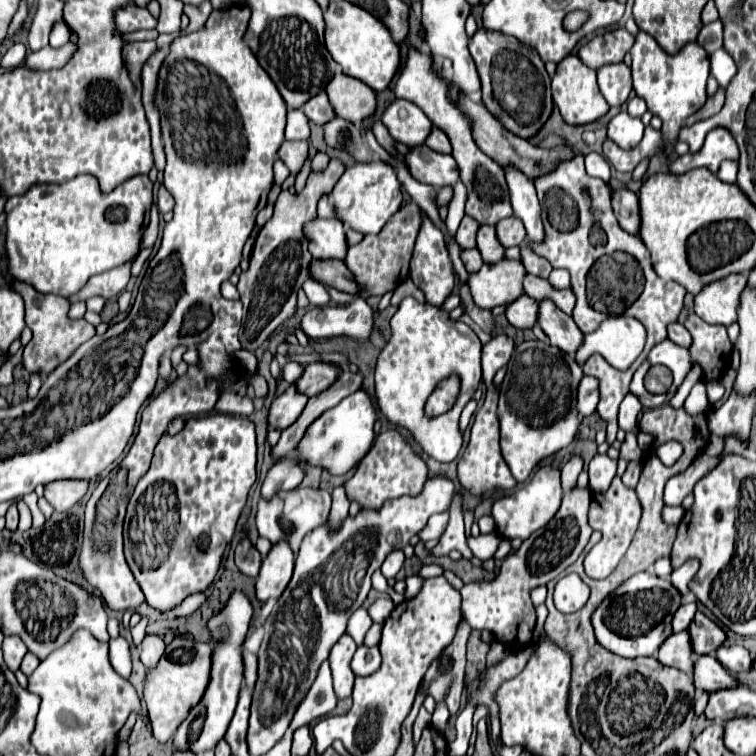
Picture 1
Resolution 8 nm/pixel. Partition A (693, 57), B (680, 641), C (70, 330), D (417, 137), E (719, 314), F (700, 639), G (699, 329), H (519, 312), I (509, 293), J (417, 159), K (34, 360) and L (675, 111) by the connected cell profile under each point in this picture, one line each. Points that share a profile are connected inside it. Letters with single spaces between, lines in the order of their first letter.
A L
B
C K
D
E
F
G
H
I
J

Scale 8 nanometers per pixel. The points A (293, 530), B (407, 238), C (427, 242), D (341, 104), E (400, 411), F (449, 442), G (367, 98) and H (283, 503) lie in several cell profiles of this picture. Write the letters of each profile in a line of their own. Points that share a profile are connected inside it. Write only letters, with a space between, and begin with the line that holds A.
A H
B
C
D G
E F

